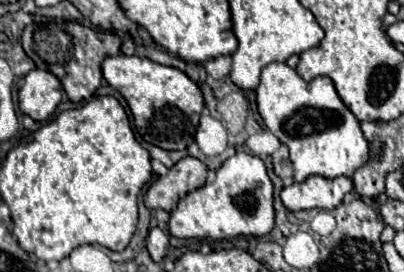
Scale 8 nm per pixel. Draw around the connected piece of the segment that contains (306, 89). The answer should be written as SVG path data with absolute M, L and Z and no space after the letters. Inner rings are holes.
M270 63L262 69L262 79L256 89L258 113L264 125L290 149L294 179L304 181L308 175L324 175L328 179L346 175L370 159L370 145L360 131L360 123L352 111L340 103L340 97L330 79L306 83L286 63Z

